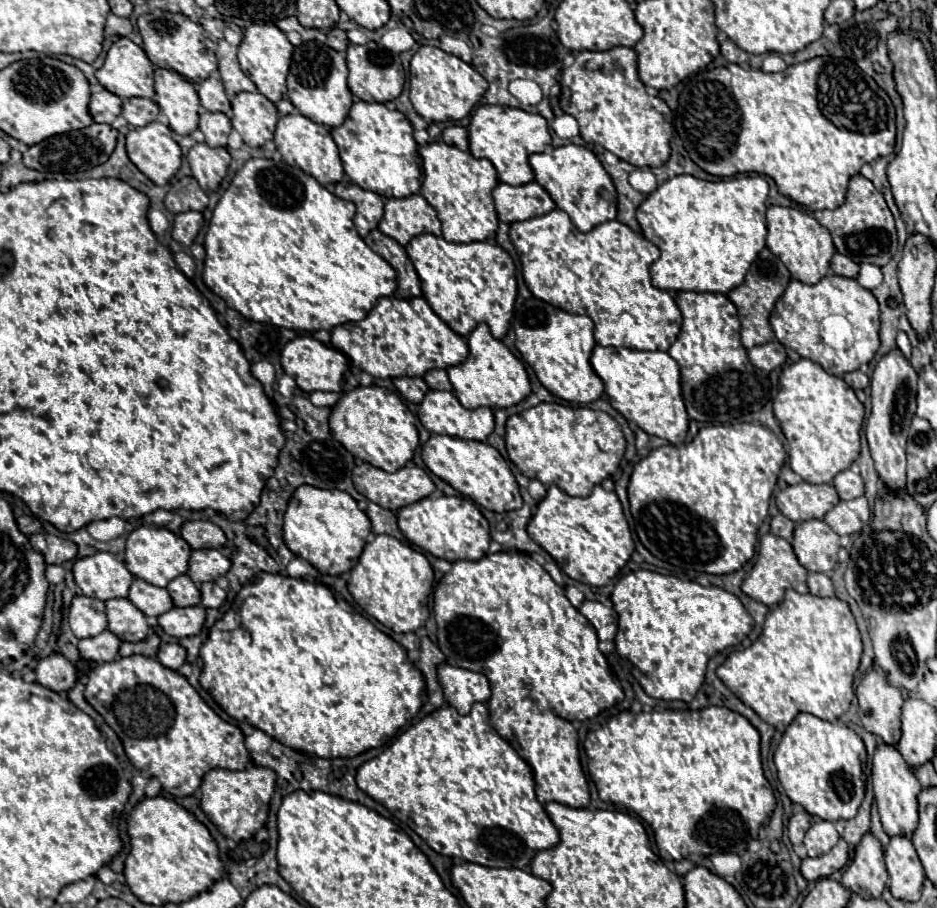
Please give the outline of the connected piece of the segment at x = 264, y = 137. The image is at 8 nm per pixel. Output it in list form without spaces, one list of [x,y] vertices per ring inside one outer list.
[[[241,92],[233,98],[233,128],[243,136],[251,148],[261,148],[267,140],[273,140],[273,132],[279,120],[275,104],[263,94]]]

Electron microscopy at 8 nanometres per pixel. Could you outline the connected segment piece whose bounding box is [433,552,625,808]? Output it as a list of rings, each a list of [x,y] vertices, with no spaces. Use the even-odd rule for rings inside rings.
[[[517,552],[487,554],[475,562],[453,562],[451,572],[437,584],[433,604],[439,648],[447,656],[447,664],[479,670],[487,676],[493,690],[487,702],[491,726],[533,768],[537,800],[541,804],[559,802],[571,808],[587,808],[589,786],[579,760],[579,736],[571,722],[595,718],[625,698],[619,680],[611,674],[605,656],[597,648],[599,638],[593,624],[567,600],[565,588],[559,586],[539,562]]]

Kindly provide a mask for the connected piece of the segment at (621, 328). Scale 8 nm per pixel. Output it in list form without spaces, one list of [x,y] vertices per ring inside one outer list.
[[[555,208],[553,212],[513,222],[509,238],[519,254],[523,280],[535,298],[549,302],[571,314],[585,314],[595,322],[595,340],[601,346],[629,348],[629,350],[669,350],[681,330],[681,312],[667,290],[659,290],[651,284],[649,266],[659,258],[659,248],[643,234],[633,232],[619,220],[599,224],[591,232],[579,232],[571,218]]]

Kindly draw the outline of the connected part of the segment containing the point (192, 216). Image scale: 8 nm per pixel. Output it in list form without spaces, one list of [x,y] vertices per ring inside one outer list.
[[[183,212],[175,216],[173,224],[173,238],[185,246],[191,246],[197,232],[203,226],[203,214],[201,212]]]

